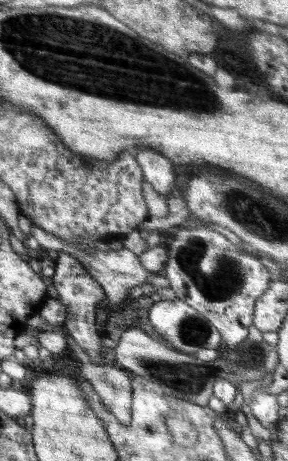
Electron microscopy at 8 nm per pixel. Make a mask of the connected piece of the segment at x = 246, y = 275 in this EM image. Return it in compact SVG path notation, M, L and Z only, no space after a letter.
M206 227L178 230L174 240L168 245L168 251L162 274L168 279L169 287L172 288L177 298L204 314L212 326L220 332L221 352L234 350L235 346L243 344L249 336L250 327L254 324L254 312L258 299L267 292L271 284L270 272L262 266L260 255L250 256L238 250L220 232Z

